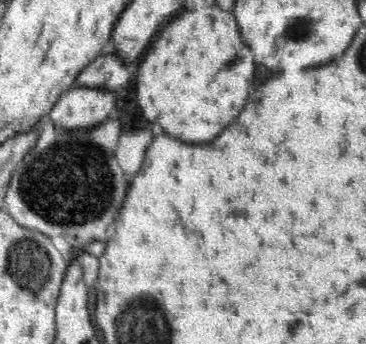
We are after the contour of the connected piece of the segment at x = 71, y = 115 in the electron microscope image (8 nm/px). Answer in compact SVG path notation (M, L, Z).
M73 87L57 99L48 118L61 130L91 128L115 112L115 96L116 92L100 88Z

